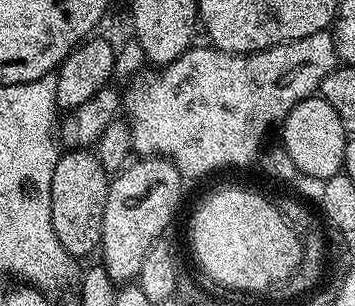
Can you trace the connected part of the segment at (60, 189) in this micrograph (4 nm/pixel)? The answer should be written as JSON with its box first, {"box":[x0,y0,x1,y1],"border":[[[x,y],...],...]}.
{"box":[51,149,110,257],"border":[[[69,149],[58,154],[57,164],[51,173],[51,225],[55,229],[55,237],[59,237],[59,245],[63,245],[67,254],[80,257],[89,255],[92,251],[94,254],[100,248],[103,213],[107,209],[110,182],[110,172],[103,169],[99,157],[92,150]]]}

